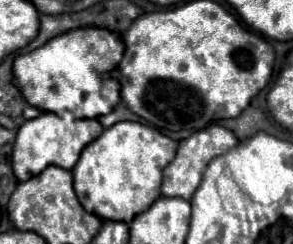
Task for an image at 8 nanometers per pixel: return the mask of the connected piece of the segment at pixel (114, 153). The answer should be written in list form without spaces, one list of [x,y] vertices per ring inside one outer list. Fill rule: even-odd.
[[[119,121],[105,129],[99,139],[83,149],[71,171],[75,179],[75,193],[83,209],[99,219],[131,223],[135,215],[147,211],[161,195],[163,169],[173,161],[175,151],[177,143],[173,139],[143,123]]]

